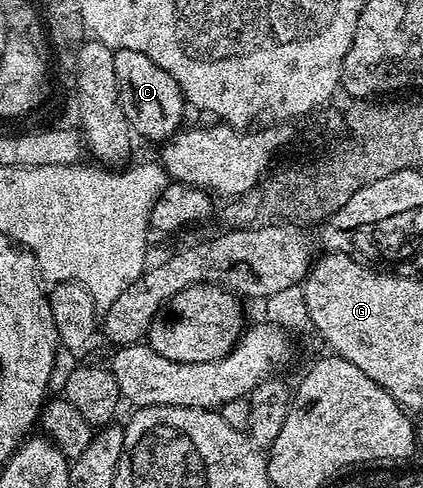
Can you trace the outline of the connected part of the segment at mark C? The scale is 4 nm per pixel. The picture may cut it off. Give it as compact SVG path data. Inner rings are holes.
M118 48L114 51L113 57L115 78L119 82L119 98L130 129L138 137L141 135L145 140L158 142L176 136L182 127L181 119L185 116L185 108L187 109L187 101L181 93L179 82L175 82L175 78L171 78L171 74L163 70L163 66L155 66L155 62L147 58L147 54L139 54L139 50Z

